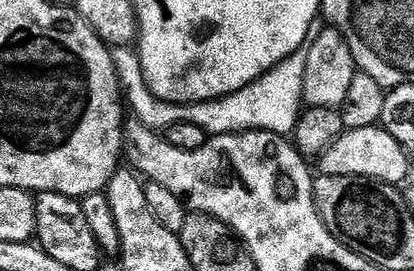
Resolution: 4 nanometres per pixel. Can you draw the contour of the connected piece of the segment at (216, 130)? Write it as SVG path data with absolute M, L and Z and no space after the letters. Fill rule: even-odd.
M117 46L112 53L117 76L121 80L123 100L132 119L143 122L143 126L153 132L165 134L171 126L191 122L191 126L199 126L210 137L236 132L274 132L276 136L289 138L294 135L303 113L304 71L308 56L305 50L291 54L255 82L203 104L172 104L161 100L147 86L141 69L141 57L132 47Z

